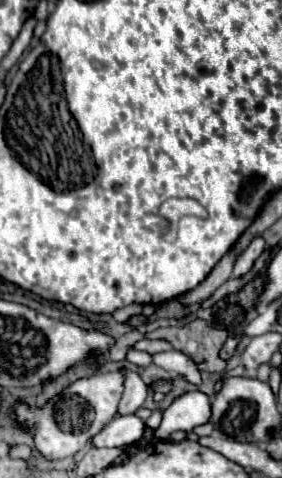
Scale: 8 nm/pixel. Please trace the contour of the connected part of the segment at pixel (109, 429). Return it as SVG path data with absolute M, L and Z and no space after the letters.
M135 414L131 416L115 416L109 424L105 424L93 438L91 444L95 448L111 448L111 446L123 446L123 444L135 444L141 440L145 422L137 418Z

